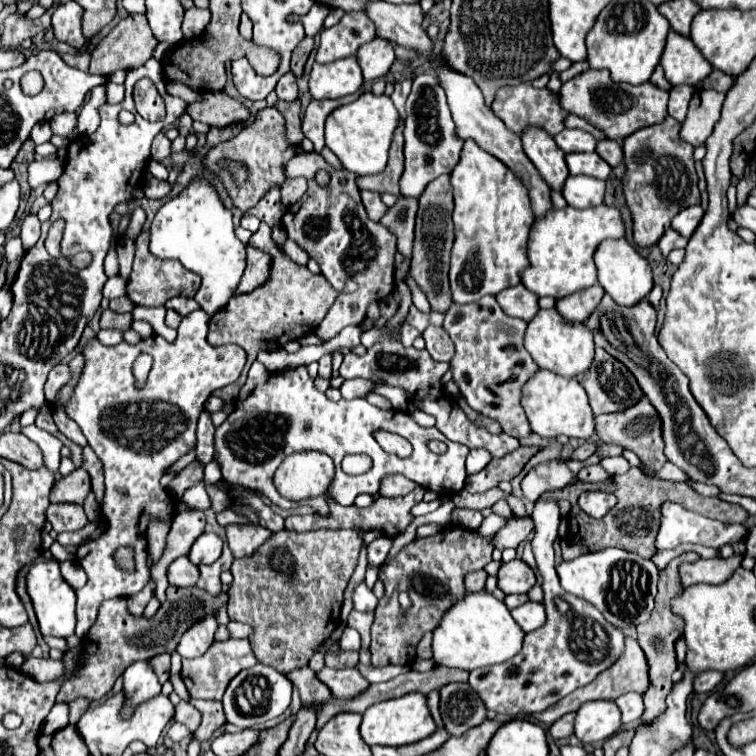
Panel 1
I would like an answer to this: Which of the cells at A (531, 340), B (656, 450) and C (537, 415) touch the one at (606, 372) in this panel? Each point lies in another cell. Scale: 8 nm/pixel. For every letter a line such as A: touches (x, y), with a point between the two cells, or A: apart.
A: touches (589, 366)
B: touches (619, 410)
C: touches (586, 394)

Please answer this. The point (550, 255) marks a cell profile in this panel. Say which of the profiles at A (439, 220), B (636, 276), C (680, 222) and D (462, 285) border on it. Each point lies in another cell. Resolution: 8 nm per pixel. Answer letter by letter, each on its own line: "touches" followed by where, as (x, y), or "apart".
A: apart
B: touches (597, 250)
C: apart
D: touches (527, 253)

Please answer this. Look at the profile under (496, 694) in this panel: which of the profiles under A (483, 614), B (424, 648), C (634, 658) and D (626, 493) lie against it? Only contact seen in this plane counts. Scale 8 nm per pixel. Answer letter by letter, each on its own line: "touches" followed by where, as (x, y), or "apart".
A: touches (505, 660)
B: apart
C: touches (580, 687)
D: touches (550, 498)

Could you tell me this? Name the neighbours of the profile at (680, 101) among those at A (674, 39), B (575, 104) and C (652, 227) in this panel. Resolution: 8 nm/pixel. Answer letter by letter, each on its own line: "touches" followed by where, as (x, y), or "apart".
A: touches (686, 84)
B: touches (667, 103)
C: touches (675, 119)

